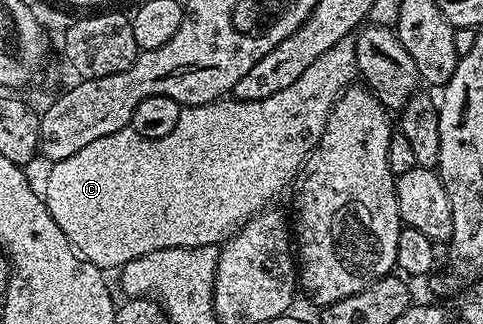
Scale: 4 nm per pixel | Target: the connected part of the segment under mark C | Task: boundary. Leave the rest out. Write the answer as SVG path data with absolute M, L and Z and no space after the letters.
M354 37L342 38L337 40L337 44L333 44L333 48L329 48L329 52L321 52L321 56L317 56L317 60L313 64L309 64L309 68L305 68L305 72L297 80L293 80L293 84L289 84L289 88L284 88L282 92L273 92L269 96L265 96L265 100L245 100L244 102L236 102L234 100L216 100L209 104L201 104L200 106L185 106L180 109L177 116L177 124L173 127L173 132L169 132L169 136L161 136L161 140L149 140L148 138L142 138L137 136L137 132L133 132L130 128L125 130L118 130L113 132L109 136L101 136L101 140L93 140L89 144L85 144L85 148L81 148L81 152L73 152L73 156L65 156L65 160L60 162L50 163L49 169L51 171L47 174L47 183L41 186L41 193L43 196L43 202L49 208L49 216L53 216L53 220L57 220L57 228L61 228L61 232L65 232L65 236L72 244L75 245L75 250L85 259L93 263L94 266L98 266L100 270L104 272L118 271L120 267L124 266L131 260L136 260L139 256L144 256L147 252L156 252L157 249L167 248L197 248L198 245L215 245L227 241L232 234L236 234L239 229L248 222L255 214L260 213L272 205L271 202L283 189L290 187L294 183L295 179L299 177L299 171L302 170L305 160L313 152L313 148L321 140L321 136L325 132L325 124L329 120L329 112L335 106L335 101L339 98L339 95L352 85L356 81L359 69L357 68L357 52L355 51L355 39Z

